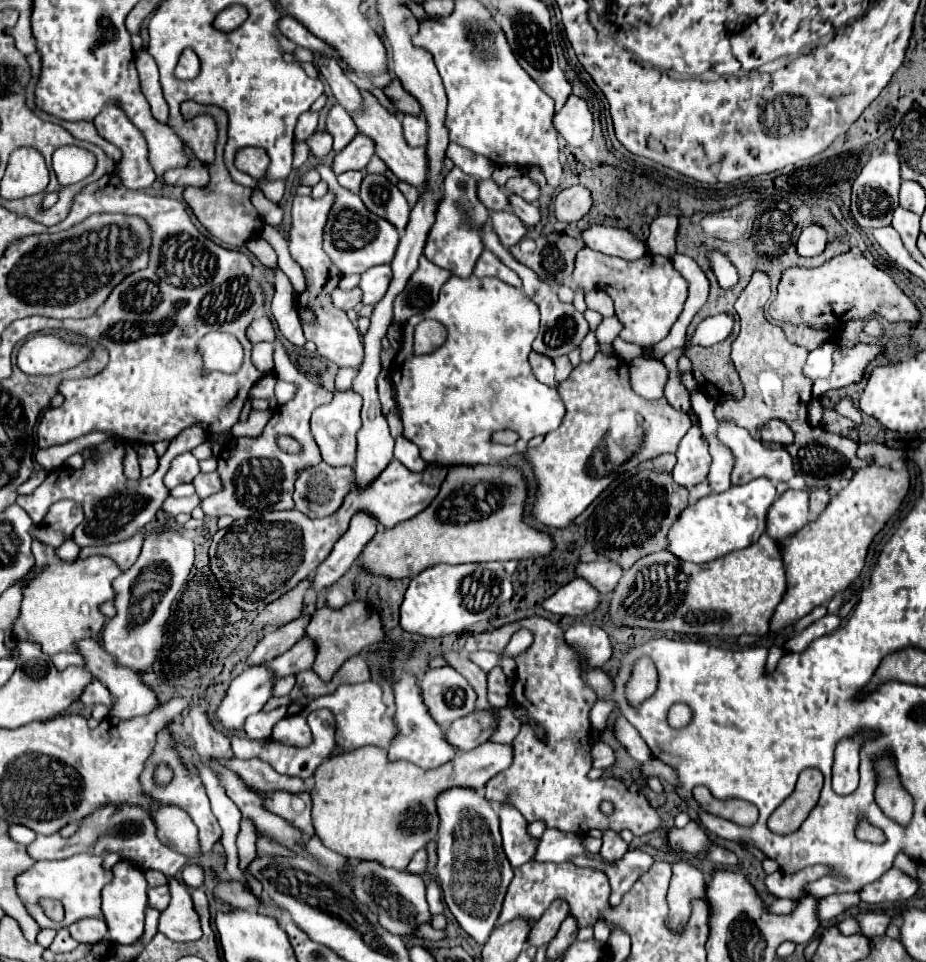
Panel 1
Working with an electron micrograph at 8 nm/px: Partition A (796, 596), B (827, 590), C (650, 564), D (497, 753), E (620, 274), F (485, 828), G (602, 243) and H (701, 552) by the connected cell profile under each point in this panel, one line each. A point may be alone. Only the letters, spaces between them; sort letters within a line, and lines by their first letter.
A B
C
D
E
F
G
H

